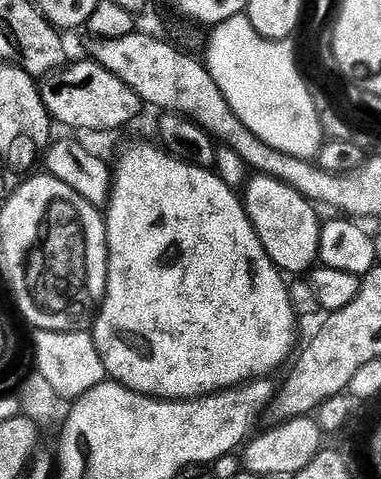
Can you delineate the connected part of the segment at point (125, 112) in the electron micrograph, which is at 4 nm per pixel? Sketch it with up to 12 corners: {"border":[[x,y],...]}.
{"border":[[98,62],[40,82],[46,113],[74,130],[118,130],[142,98]]}

